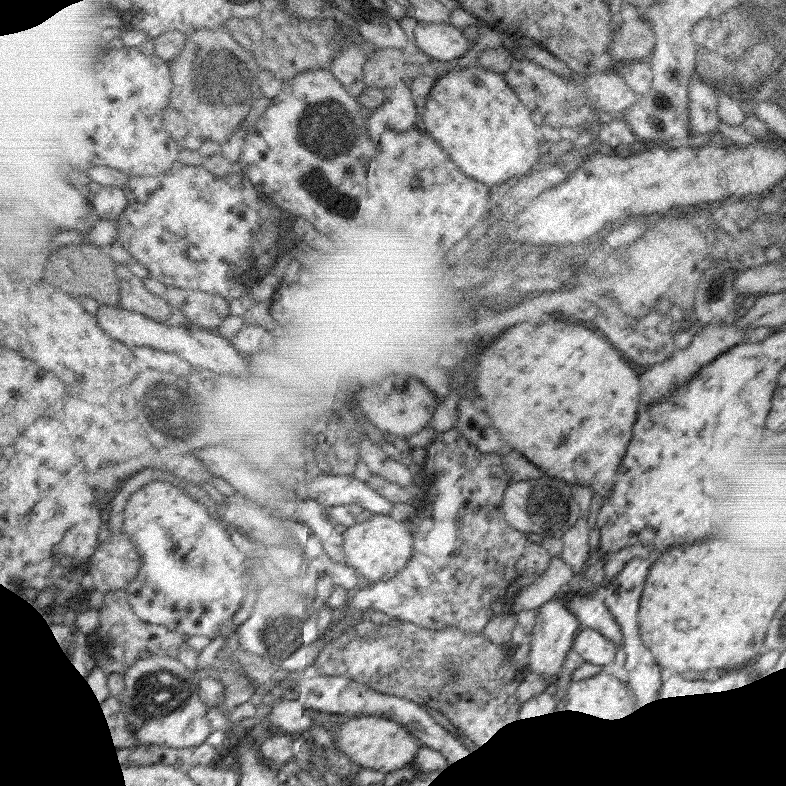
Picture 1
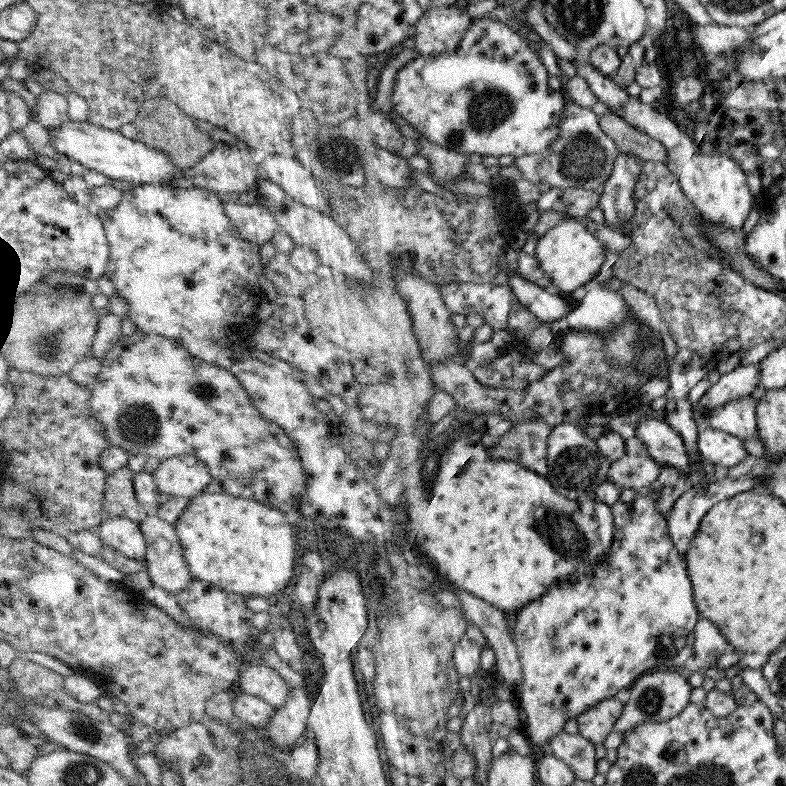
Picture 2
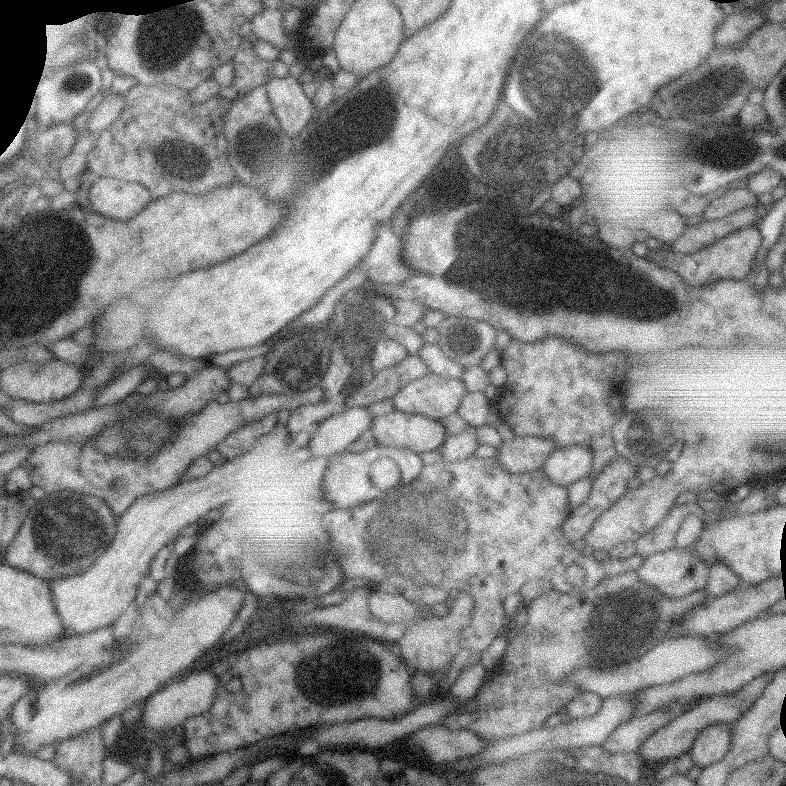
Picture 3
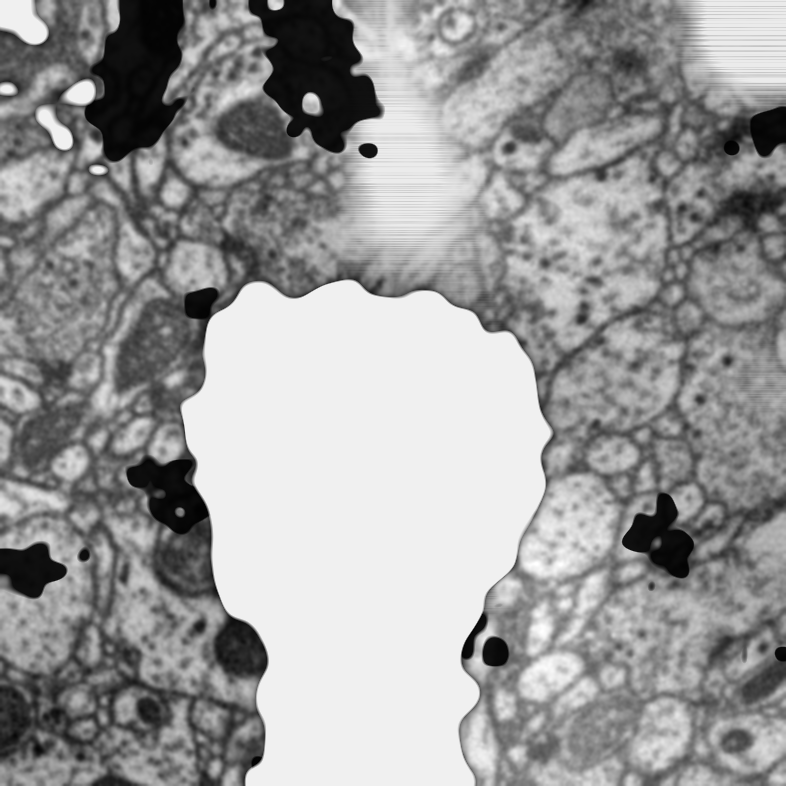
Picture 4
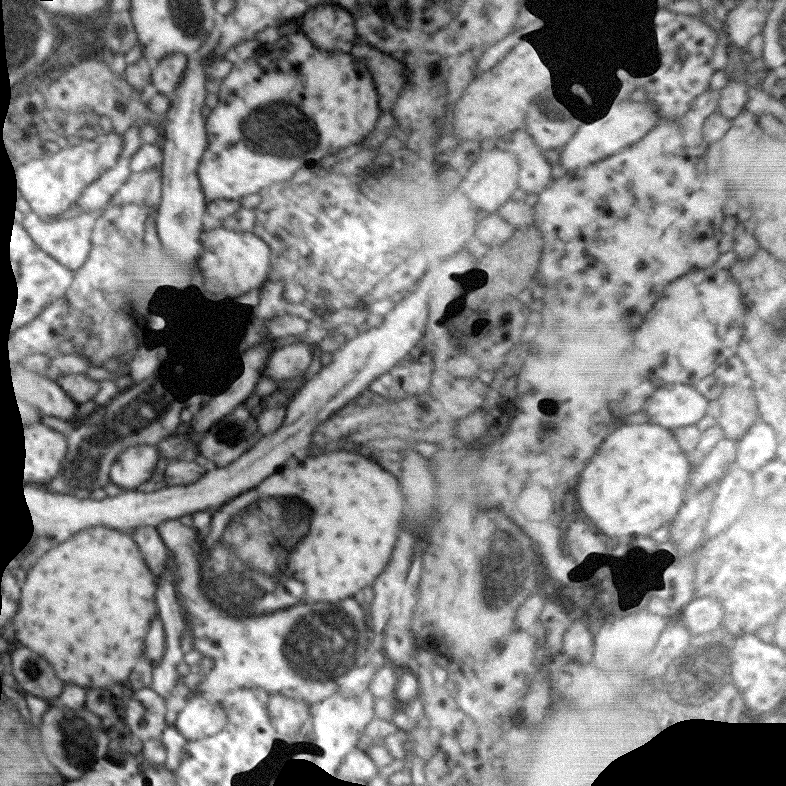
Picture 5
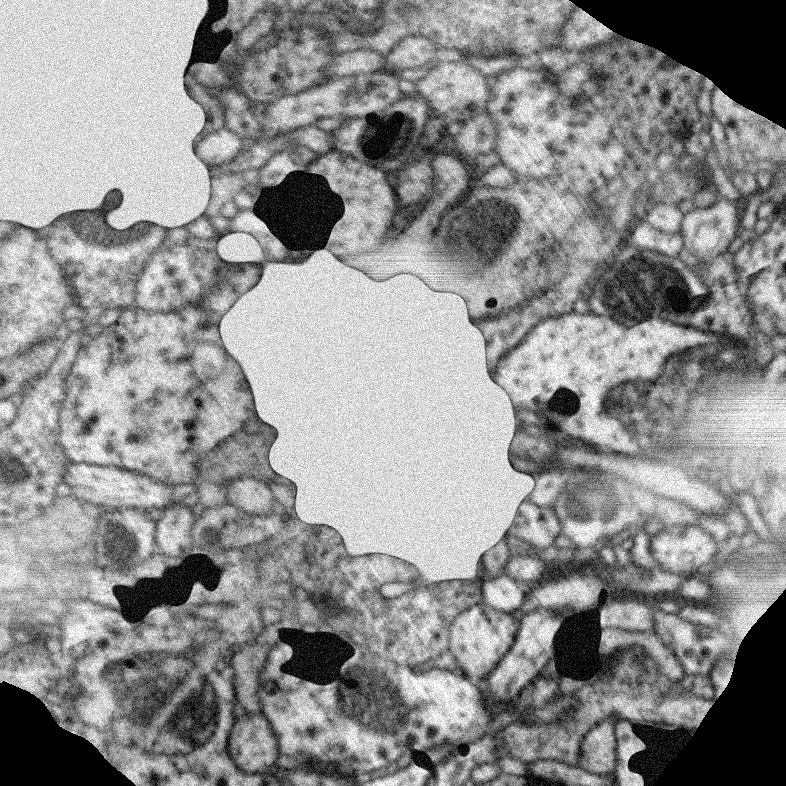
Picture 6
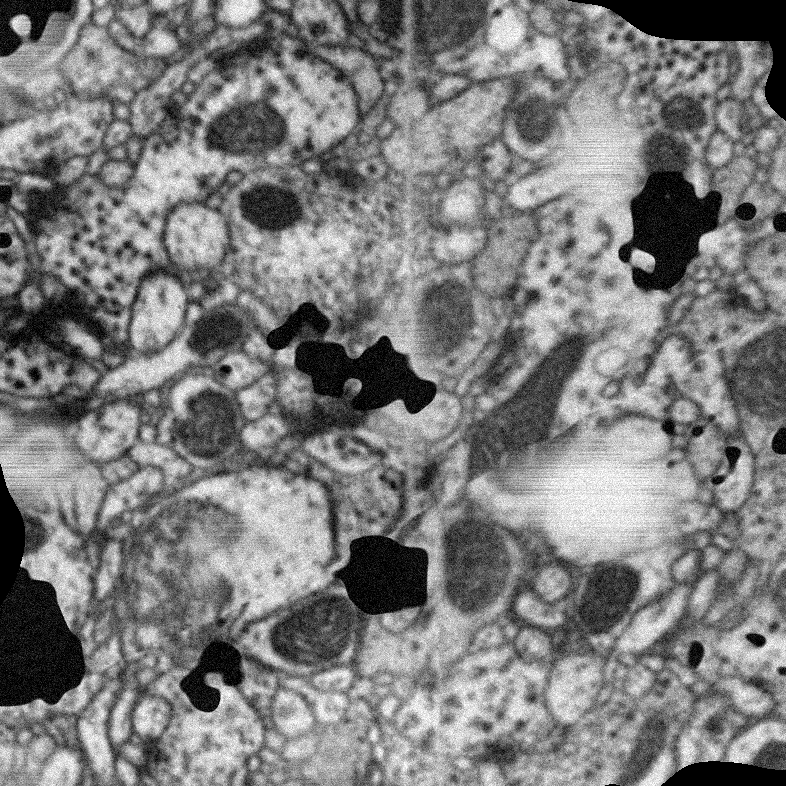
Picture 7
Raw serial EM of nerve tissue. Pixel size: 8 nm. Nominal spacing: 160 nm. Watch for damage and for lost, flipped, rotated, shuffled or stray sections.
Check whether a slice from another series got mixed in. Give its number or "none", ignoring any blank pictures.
3

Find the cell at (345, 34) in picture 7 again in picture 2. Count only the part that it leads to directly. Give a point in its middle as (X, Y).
(439, 31)

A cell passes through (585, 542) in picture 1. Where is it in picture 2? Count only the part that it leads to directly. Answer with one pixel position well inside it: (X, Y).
(632, 472)

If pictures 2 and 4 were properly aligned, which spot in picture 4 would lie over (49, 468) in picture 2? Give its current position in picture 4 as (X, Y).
(748, 430)

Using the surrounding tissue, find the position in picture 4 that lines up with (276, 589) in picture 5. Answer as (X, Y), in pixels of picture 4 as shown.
(209, 587)

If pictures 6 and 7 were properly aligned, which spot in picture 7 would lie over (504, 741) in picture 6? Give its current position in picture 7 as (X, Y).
(124, 184)

